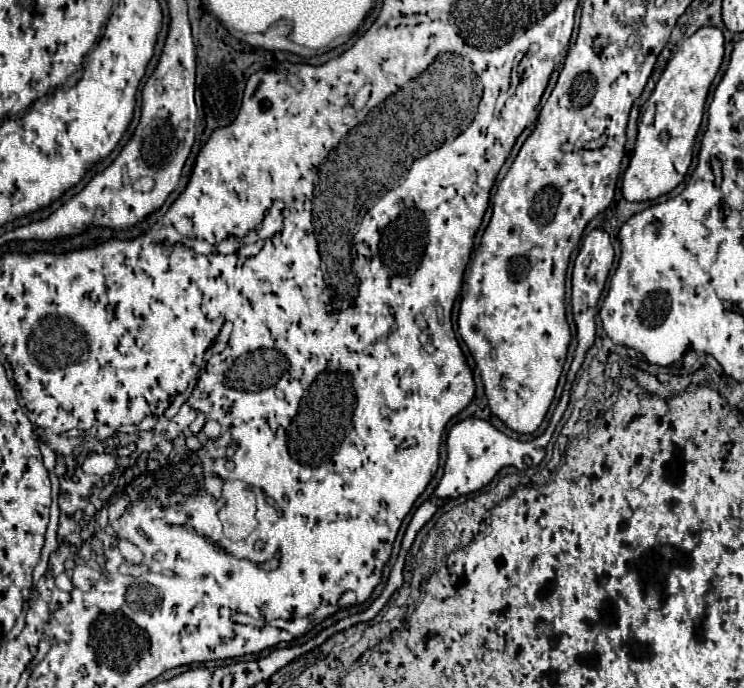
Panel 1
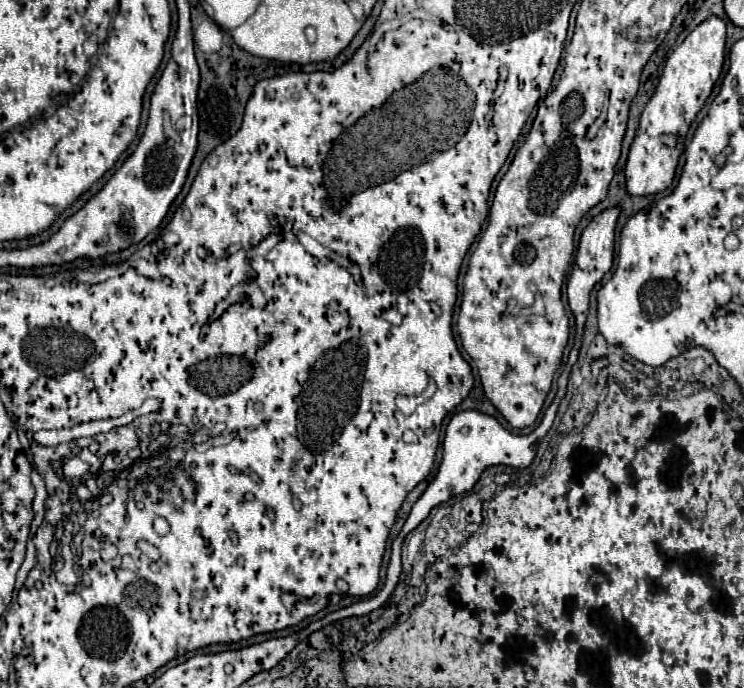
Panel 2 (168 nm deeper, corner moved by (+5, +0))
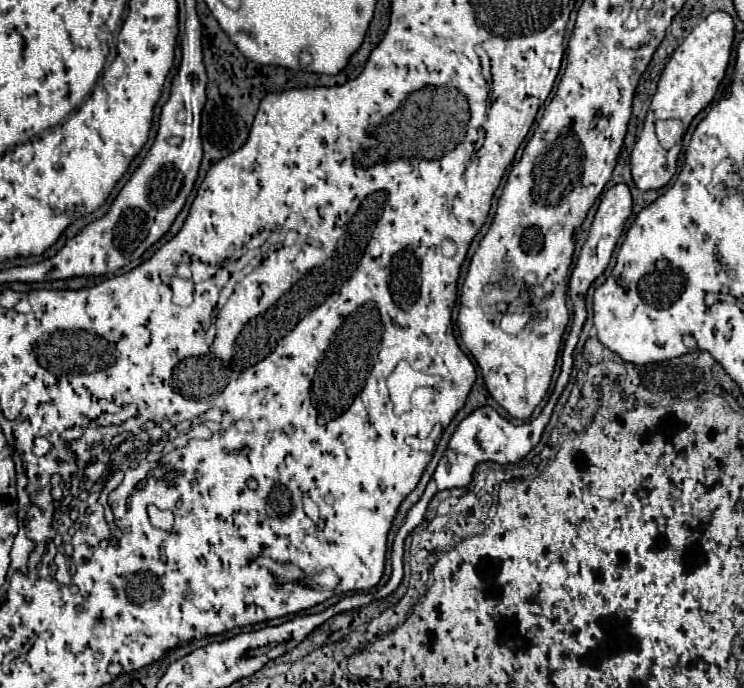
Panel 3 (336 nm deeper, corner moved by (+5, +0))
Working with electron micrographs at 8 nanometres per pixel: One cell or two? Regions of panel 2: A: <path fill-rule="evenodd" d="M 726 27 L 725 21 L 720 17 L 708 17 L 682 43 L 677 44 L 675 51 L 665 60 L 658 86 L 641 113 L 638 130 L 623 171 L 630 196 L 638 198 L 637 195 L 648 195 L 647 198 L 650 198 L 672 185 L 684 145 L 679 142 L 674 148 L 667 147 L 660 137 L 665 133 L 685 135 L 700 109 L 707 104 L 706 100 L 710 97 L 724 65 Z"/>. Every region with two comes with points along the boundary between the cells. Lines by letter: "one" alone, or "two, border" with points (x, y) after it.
A: one

